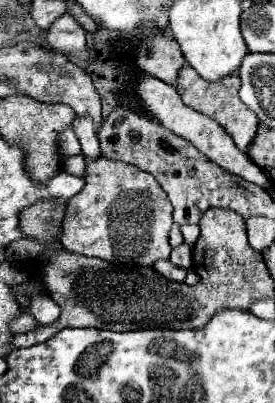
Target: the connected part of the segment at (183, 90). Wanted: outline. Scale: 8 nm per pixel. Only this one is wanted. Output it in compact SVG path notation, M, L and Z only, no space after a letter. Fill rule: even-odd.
M184 66L178 74L178 80L176 80L176 90L180 92L180 98L186 106L190 106L192 110L216 120L234 140L234 144L246 152L246 146L250 144L250 140L254 138L256 134L256 124L258 124L258 118L256 114L238 98L238 90L240 90L240 78L236 74L230 74L230 76L224 76L222 80L216 80L216 82L208 82L204 80L202 76L196 76L196 72L190 68L190 66Z

